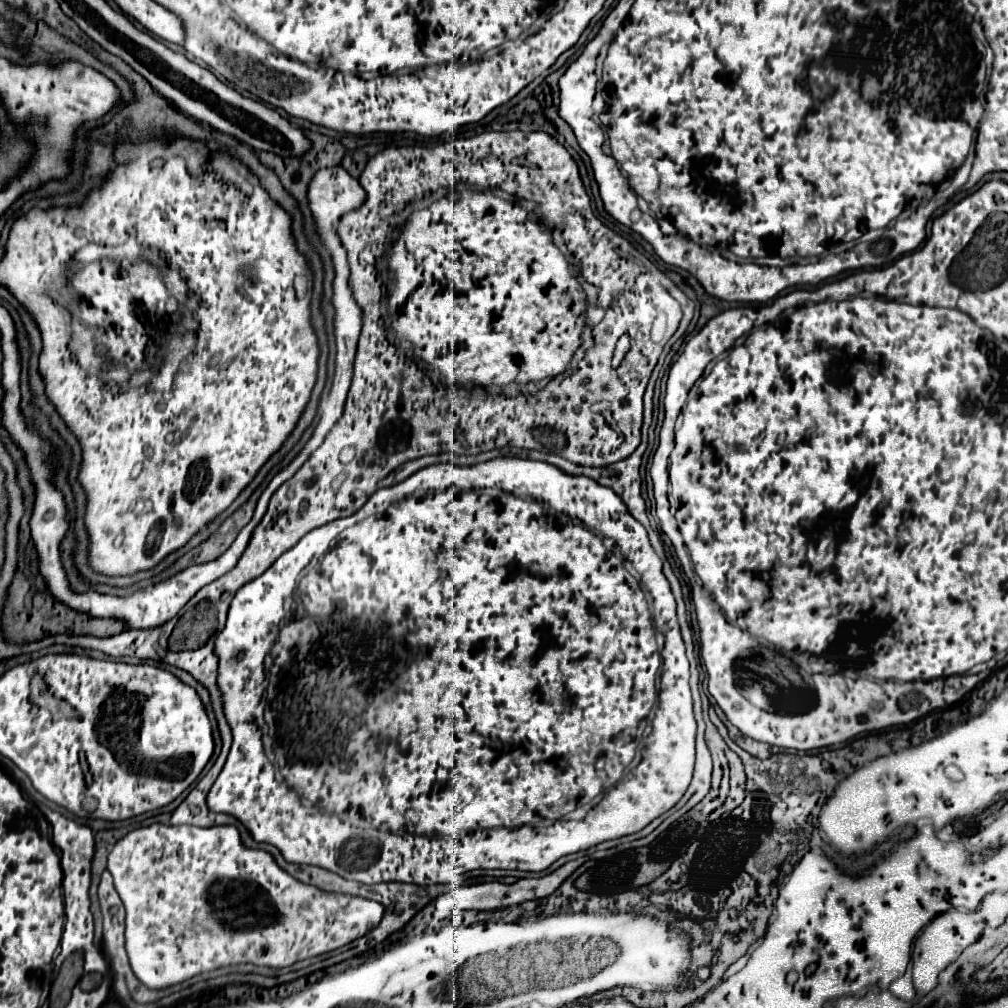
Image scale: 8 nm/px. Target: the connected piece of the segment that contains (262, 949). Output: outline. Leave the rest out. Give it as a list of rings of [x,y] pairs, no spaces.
[[[161,824],[133,830],[111,850],[109,872],[113,874],[115,890],[127,910],[125,938],[129,962],[135,976],[147,988],[167,988],[195,974],[241,962],[285,968],[297,960],[337,950],[365,936],[377,928],[377,922],[383,918],[383,906],[379,902],[359,896],[329,894],[297,882],[275,864],[269,852],[243,848],[239,832],[233,830],[233,826],[193,828],[183,824],[171,828]]]

